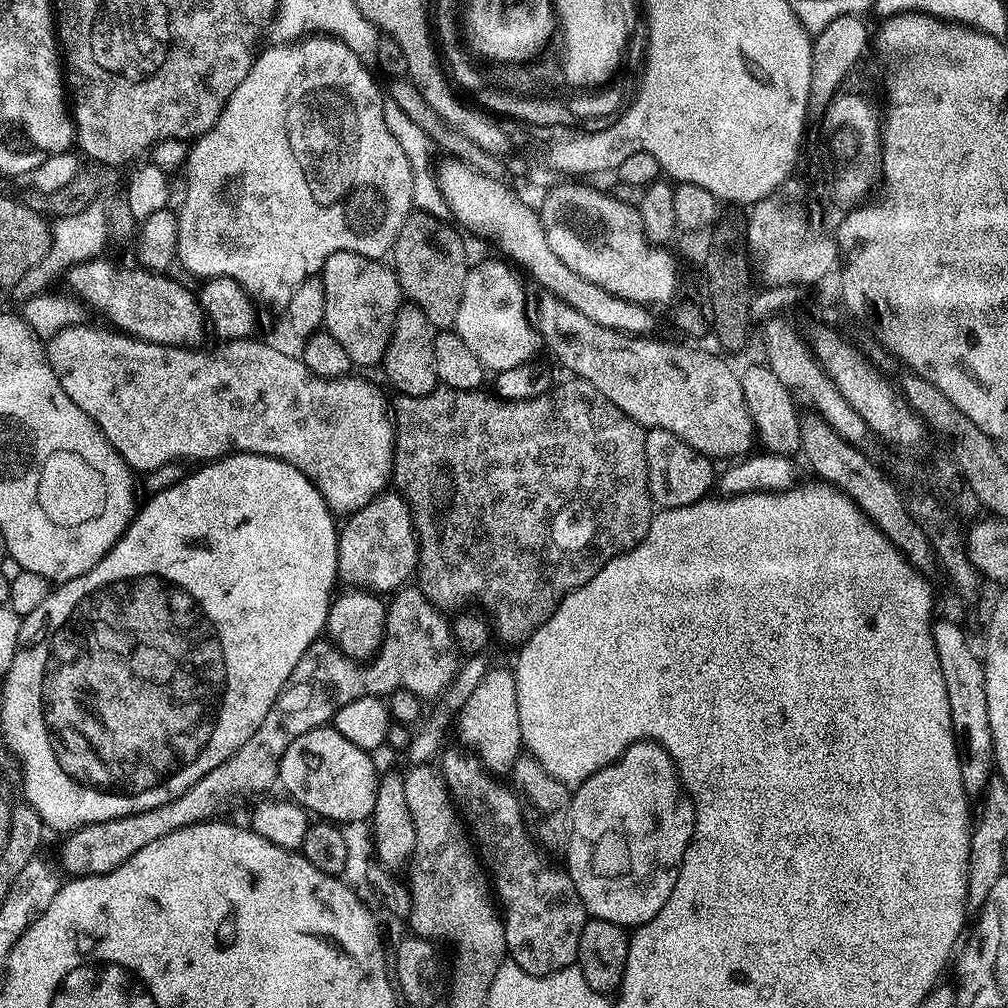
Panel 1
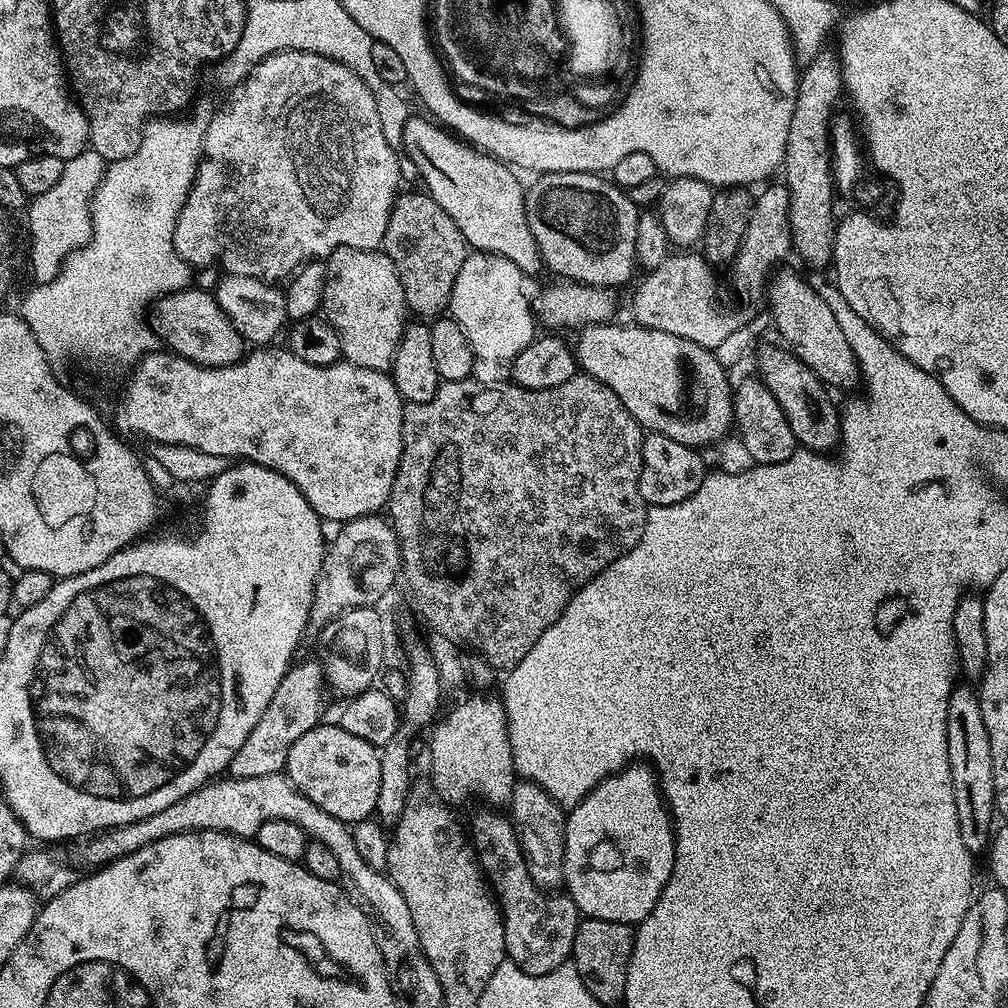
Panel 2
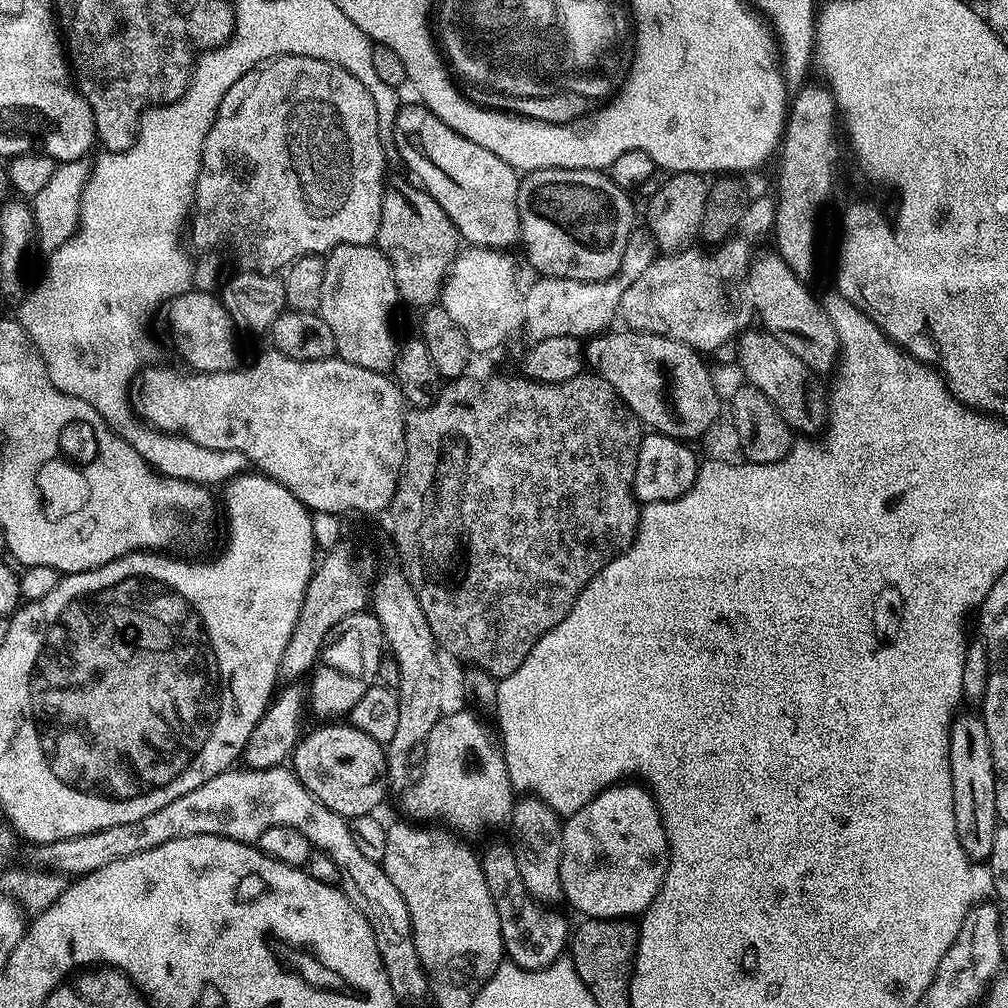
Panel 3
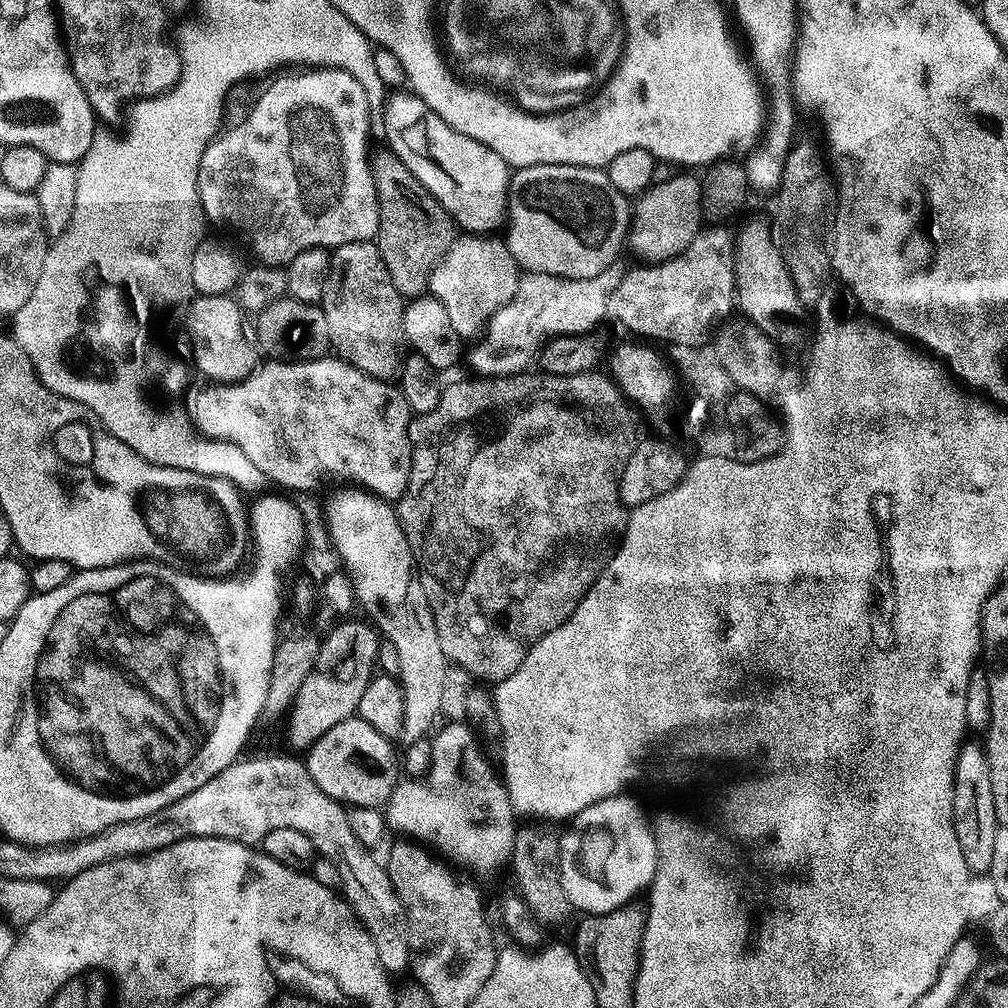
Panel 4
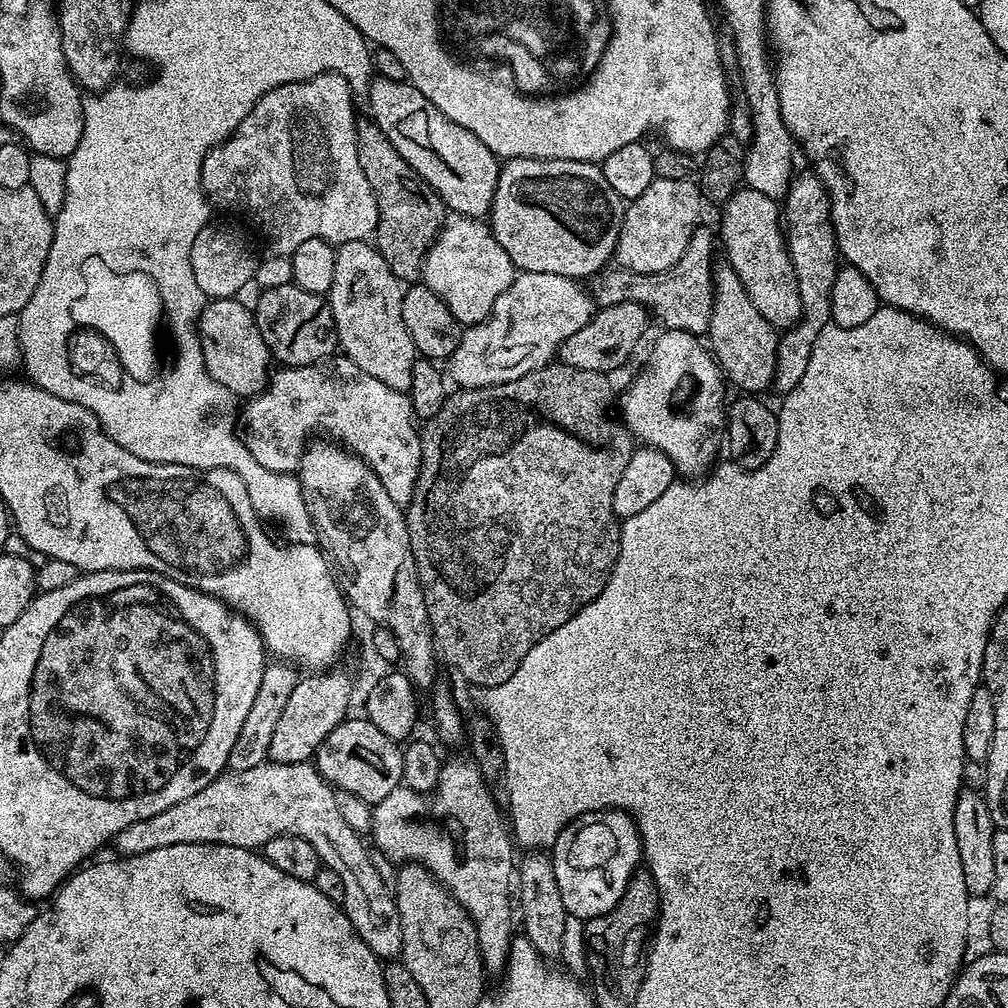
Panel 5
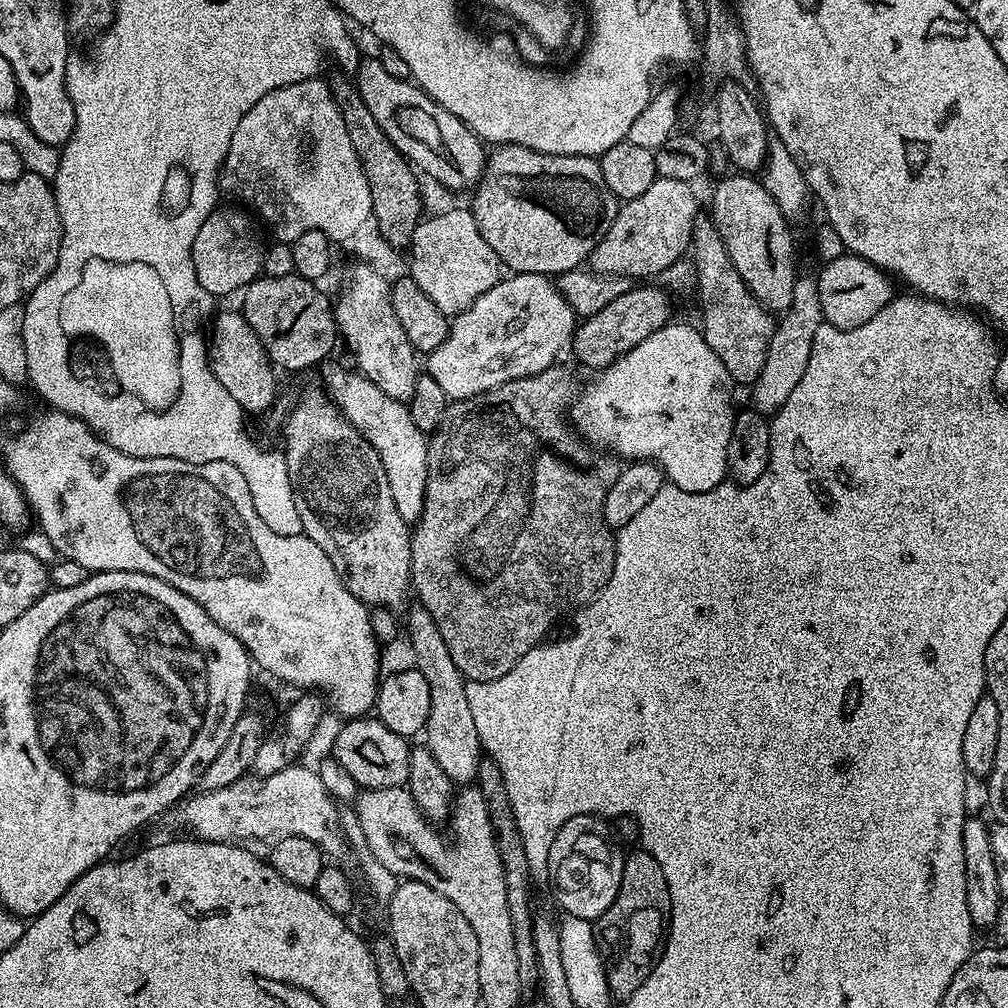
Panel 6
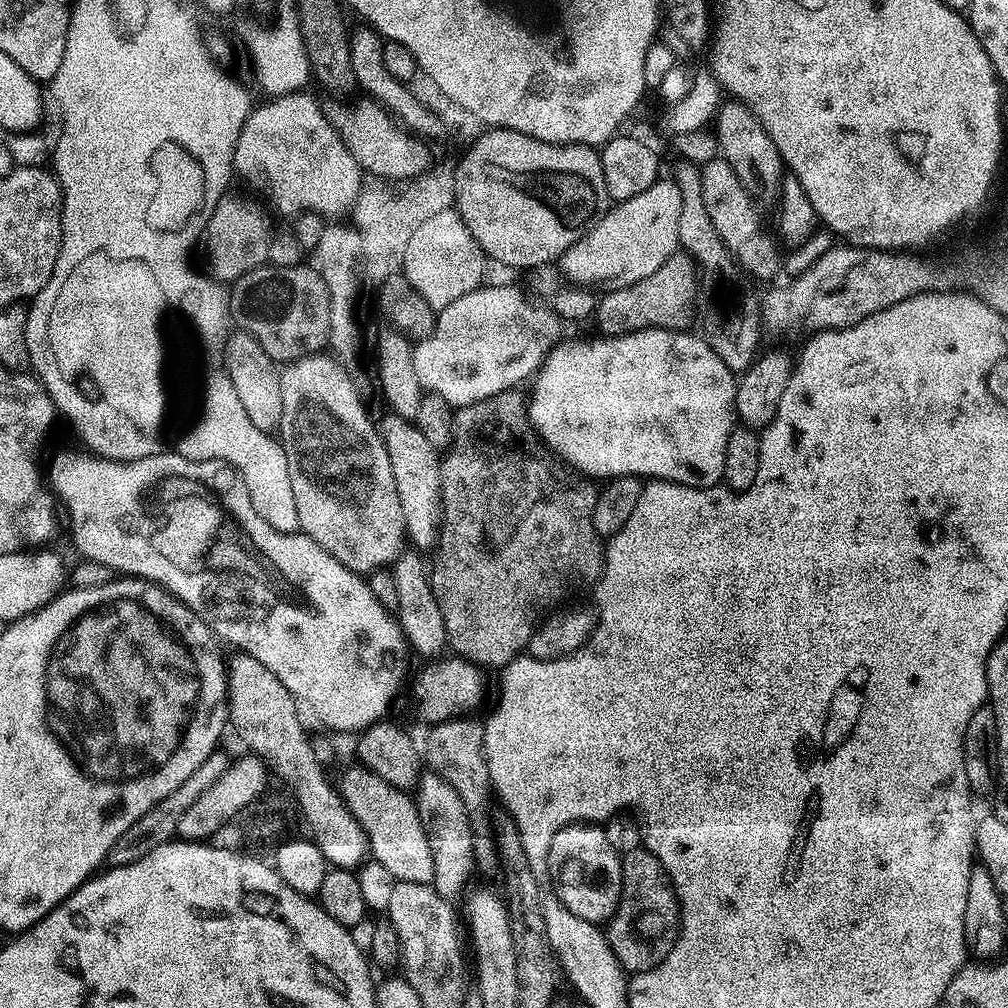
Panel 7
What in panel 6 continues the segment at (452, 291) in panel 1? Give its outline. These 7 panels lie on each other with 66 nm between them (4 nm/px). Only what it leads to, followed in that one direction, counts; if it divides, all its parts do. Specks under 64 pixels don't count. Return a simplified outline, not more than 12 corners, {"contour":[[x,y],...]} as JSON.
{"contour":[[355,83],[332,97],[367,174],[387,245],[407,247],[423,215],[415,171]]}

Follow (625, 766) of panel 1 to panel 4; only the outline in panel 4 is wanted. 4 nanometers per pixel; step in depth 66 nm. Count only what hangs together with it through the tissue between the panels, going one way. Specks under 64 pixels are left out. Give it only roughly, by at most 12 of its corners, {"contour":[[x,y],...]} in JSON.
{"contour":[[632,794],[572,817],[562,890],[577,913],[633,903],[658,862]]}

